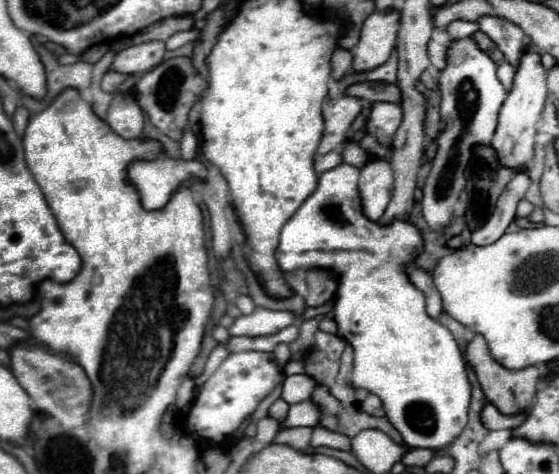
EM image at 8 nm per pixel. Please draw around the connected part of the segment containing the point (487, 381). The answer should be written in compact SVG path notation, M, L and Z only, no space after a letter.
M476 335L474 341L468 345L468 349L466 349L466 361L474 369L474 373L478 377L478 383L480 383L486 399L502 415L518 415L518 413L524 413L532 405L536 389L538 389L538 383L540 383L540 369L538 367L526 367L526 369L520 369L520 371L510 371L510 369L498 365L490 357L488 345L486 345L486 341L484 341L482 335Z

